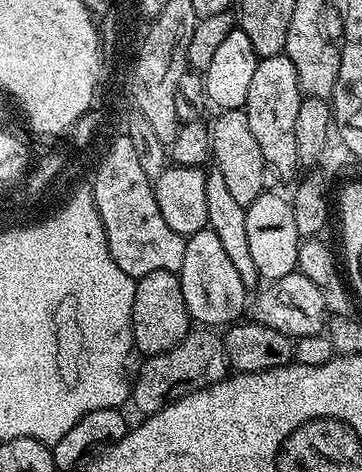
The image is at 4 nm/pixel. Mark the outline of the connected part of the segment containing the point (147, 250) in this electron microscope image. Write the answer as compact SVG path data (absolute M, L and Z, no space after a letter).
M120 134L111 141L109 154L102 157L101 164L94 169L94 176L90 191L106 230L110 258L118 262L118 270L126 270L133 278L158 270L178 274L186 253L185 237L166 226L166 218L162 218L162 210L158 210L153 181L146 178L134 142L130 142L127 134Z

